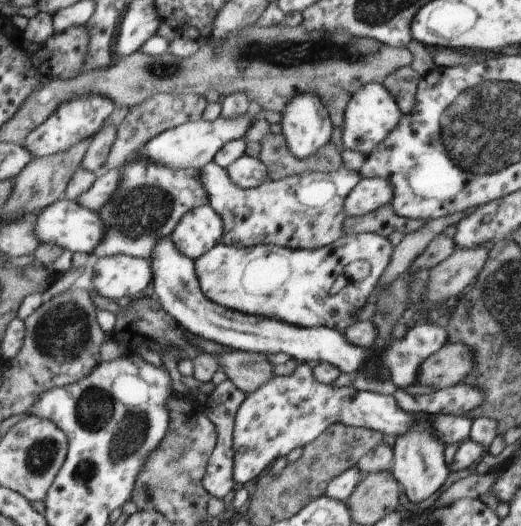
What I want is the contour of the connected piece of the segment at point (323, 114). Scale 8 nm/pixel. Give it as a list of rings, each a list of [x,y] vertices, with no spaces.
[[[298,94],[290,98],[282,117],[282,133],[290,152],[303,160],[330,142],[334,130],[328,109],[318,94]]]

